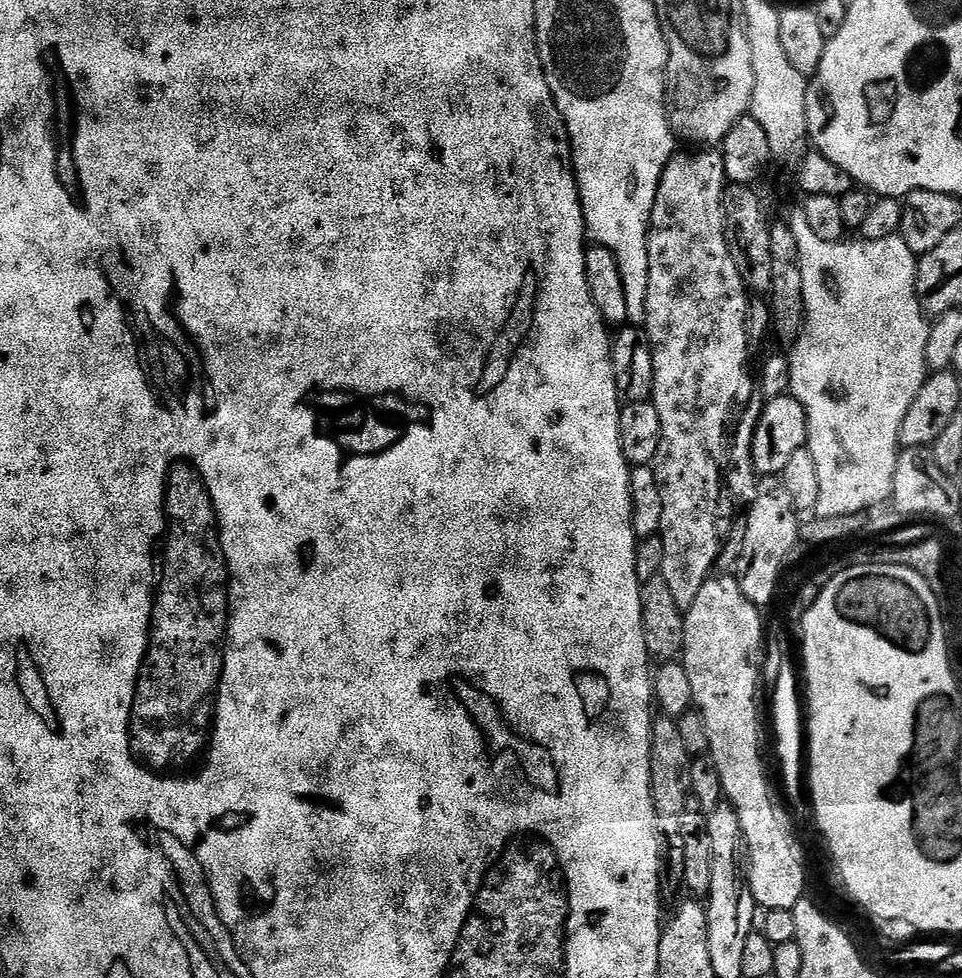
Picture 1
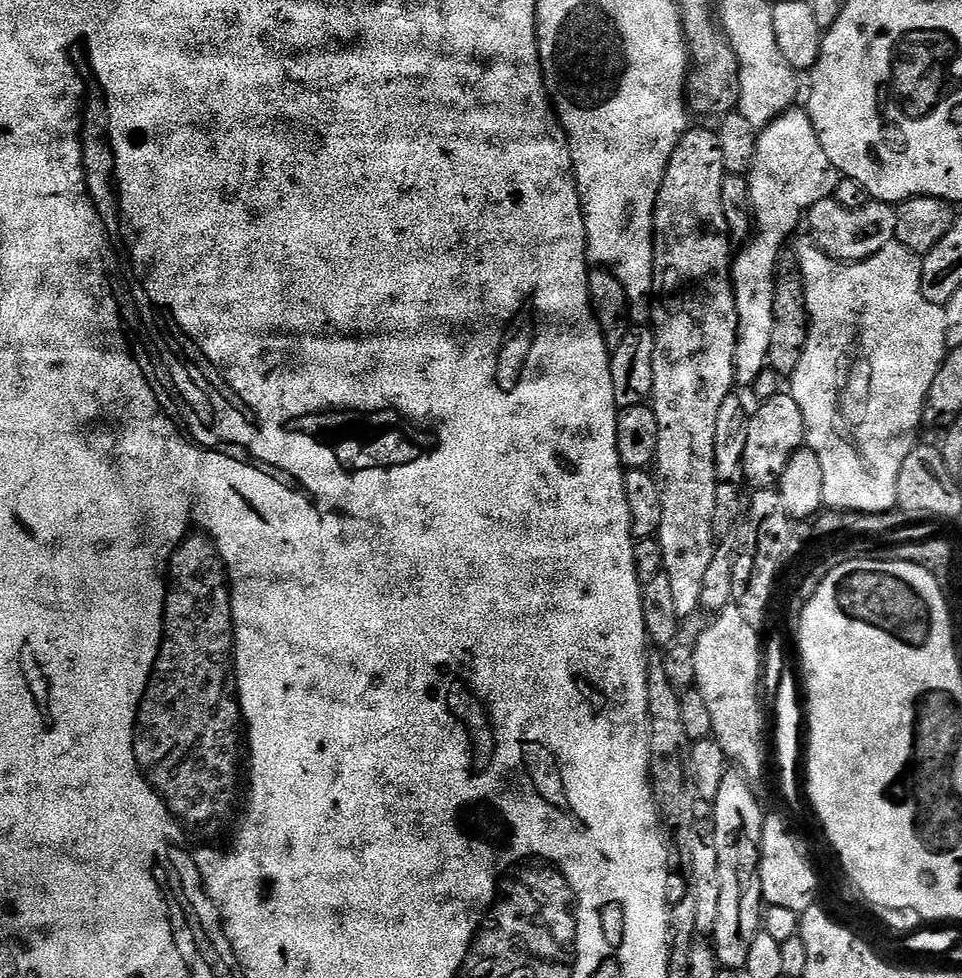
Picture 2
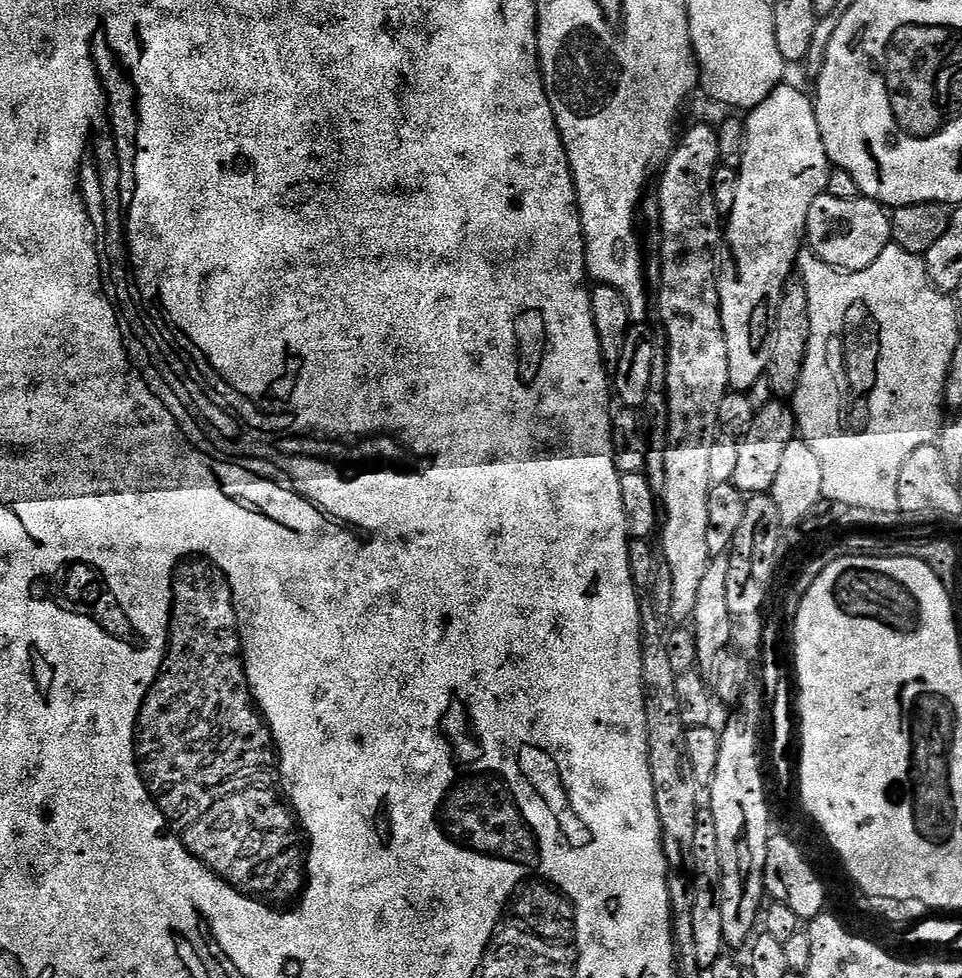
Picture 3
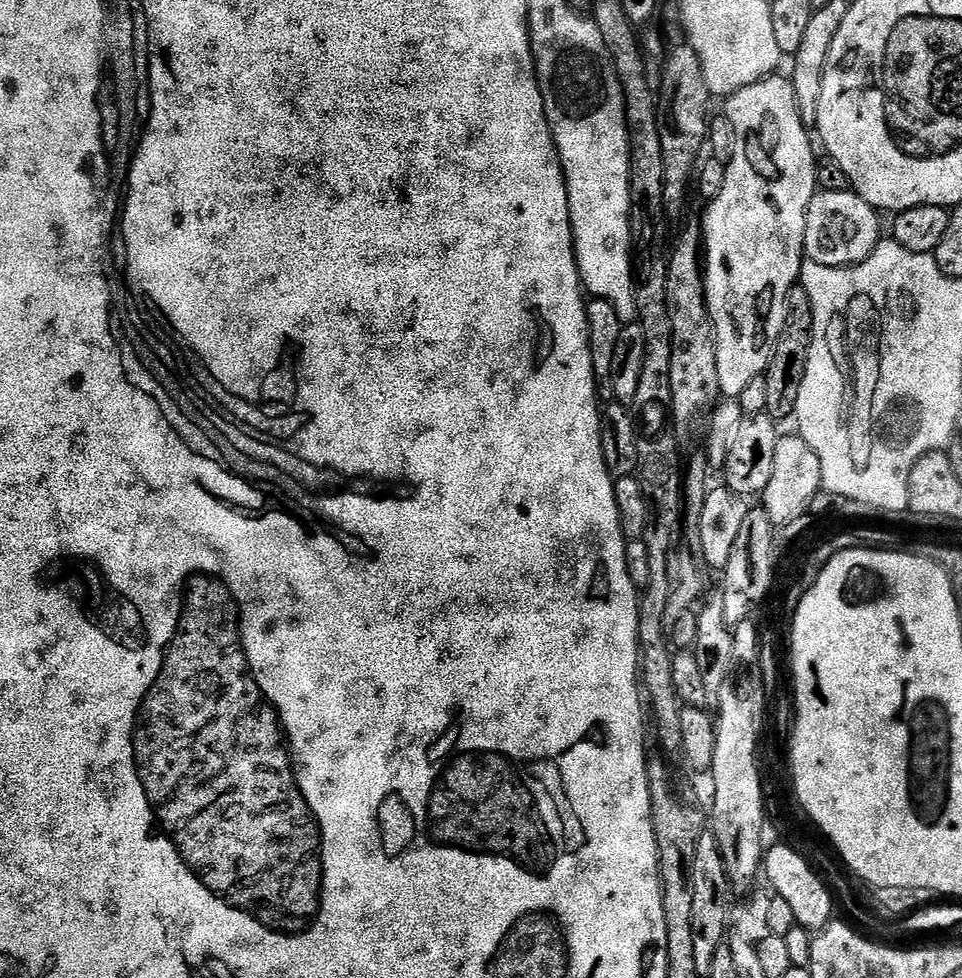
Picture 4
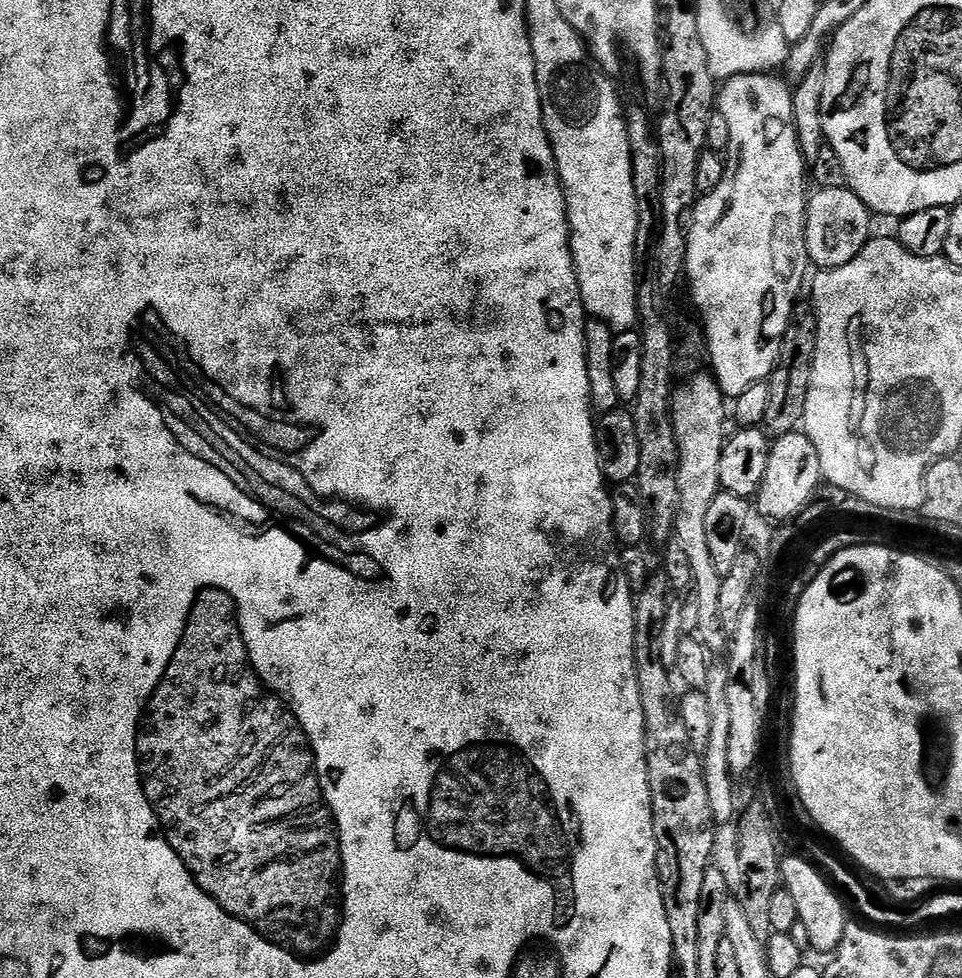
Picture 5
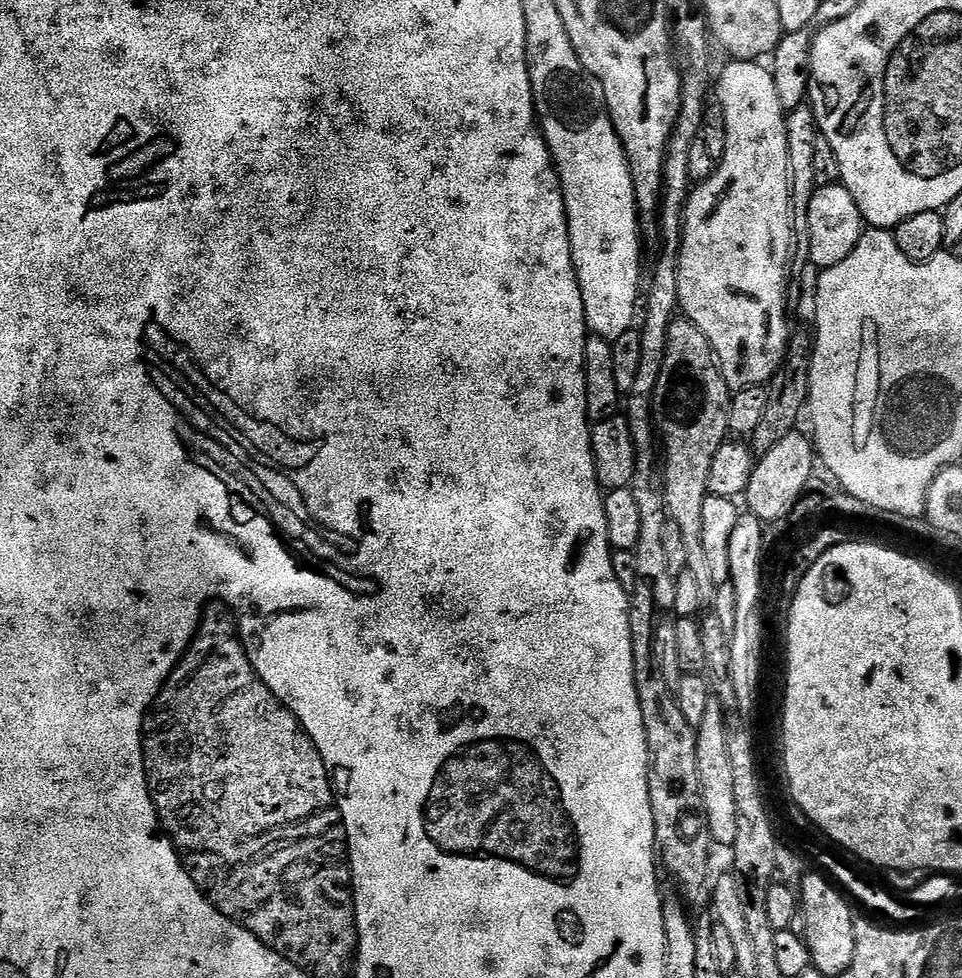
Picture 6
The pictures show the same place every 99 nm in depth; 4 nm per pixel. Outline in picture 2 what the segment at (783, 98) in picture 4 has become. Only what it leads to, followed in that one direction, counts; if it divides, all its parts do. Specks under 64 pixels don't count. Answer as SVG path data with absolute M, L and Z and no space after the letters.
M793 106L783 112L777 120L759 129L756 137L756 157L752 163L752 171L748 173L748 189L754 231L750 239L735 253L732 262L732 289L738 310L738 334L736 335L736 384L751 386L754 378L762 374L768 363L770 354L770 338L774 334L774 278L776 263L780 253L785 251L788 239L793 239L792 231L801 227L806 210L813 208L818 202L835 197L836 187L842 178L836 167L826 158L826 150L822 150L822 142L818 142L818 134L812 125L812 119L803 107Z

